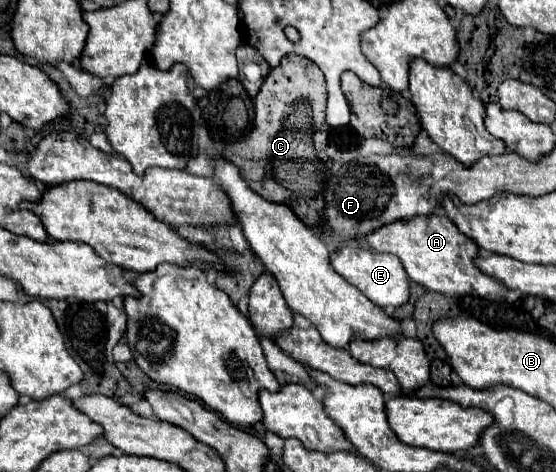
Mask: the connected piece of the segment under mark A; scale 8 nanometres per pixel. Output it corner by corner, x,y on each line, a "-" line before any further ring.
442,213
434,215
418,215
412,219
398,219
394,223
382,225
364,235
364,241
378,253
396,255
408,277
430,291
448,293
452,297
460,295
480,295
491,301
502,302
508,291
492,277
484,277
484,273
474,265
474,257
478,255
478,247
470,241
458,227

